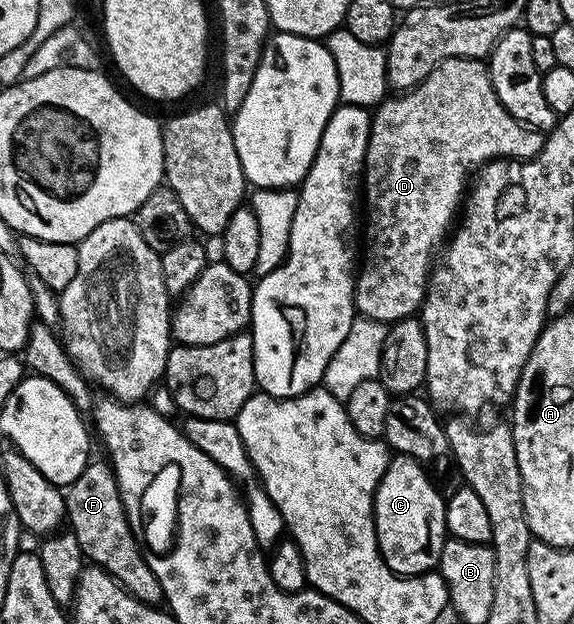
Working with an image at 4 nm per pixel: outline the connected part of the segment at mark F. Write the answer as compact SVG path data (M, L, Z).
M104 459L90 460L82 475L70 483L63 494L67 528L78 539L78 547L82 547L85 558L93 566L105 569L126 592L134 595L134 599L159 606L164 601L162 583L158 583L158 575L150 571L132 532L111 464Z

